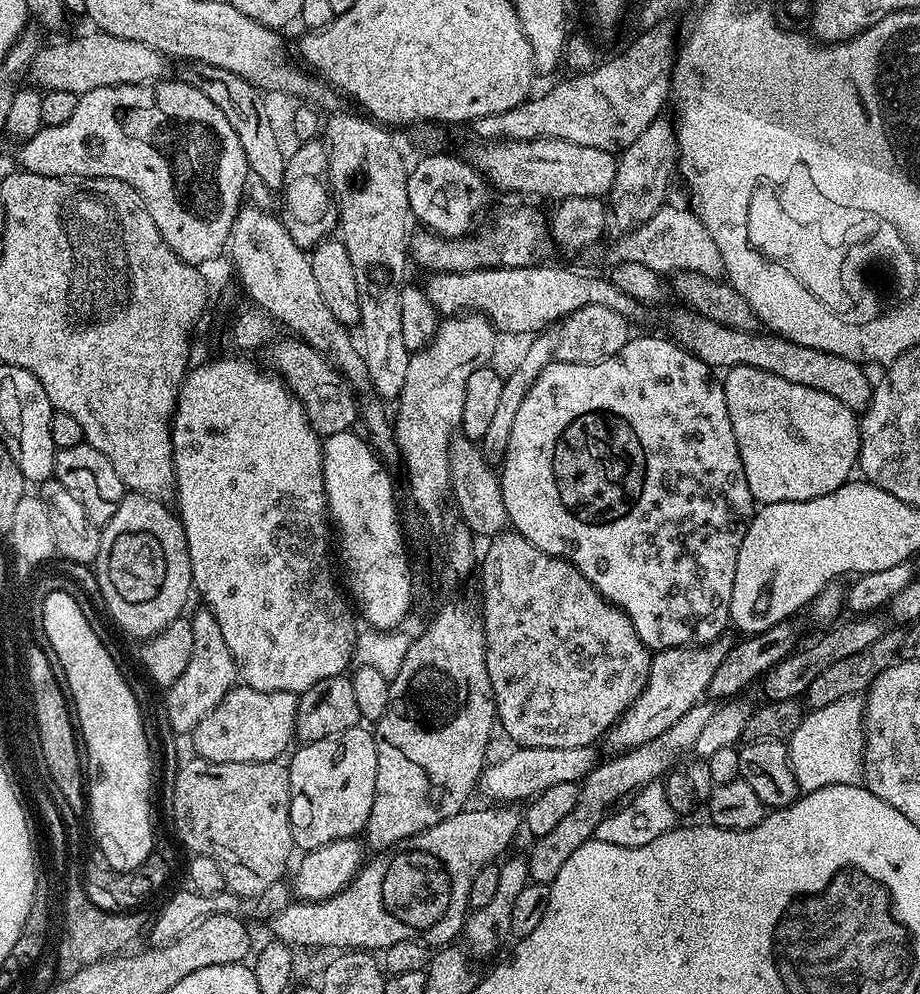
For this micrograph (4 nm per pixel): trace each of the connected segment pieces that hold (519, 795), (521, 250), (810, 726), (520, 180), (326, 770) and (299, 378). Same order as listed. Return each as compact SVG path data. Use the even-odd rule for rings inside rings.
M538 746L537 748L511 749L501 760L493 759L480 773L479 787L492 802L527 802L533 796L542 794L542 790L550 790L550 786L558 786L558 782L580 782L592 773L598 763L596 748L592 746Z
M512 208L504 212L492 228L481 236L465 234L459 238L449 238L427 230L413 235L410 240L410 256L429 273L468 272L487 268L530 267L539 265L544 255L554 248L549 221L532 208Z
M864 696L838 698L830 706L811 709L786 743L801 793L822 790L822 786L860 784L864 775Z
M505 140L484 142L479 147L474 167L493 189L529 192L532 196L545 196L546 199L552 200L551 202L559 202L566 198L607 197L616 181L617 157L606 150L594 150L594 146L578 146L565 140Z
M357 726L337 736L309 740L301 743L301 748L296 753L291 753L292 764L287 765L290 774L290 822L292 842L297 849L311 850L318 846L326 846L326 842L356 838L367 829L370 810L374 806L378 754L375 735L364 728L367 727Z
M277 339L267 349L268 360L272 363L271 371L279 376L288 385L292 395L298 398L317 436L327 438L349 431L353 427L352 423L355 425L358 420L358 396L352 385L321 352L314 350L302 339L287 339Z

